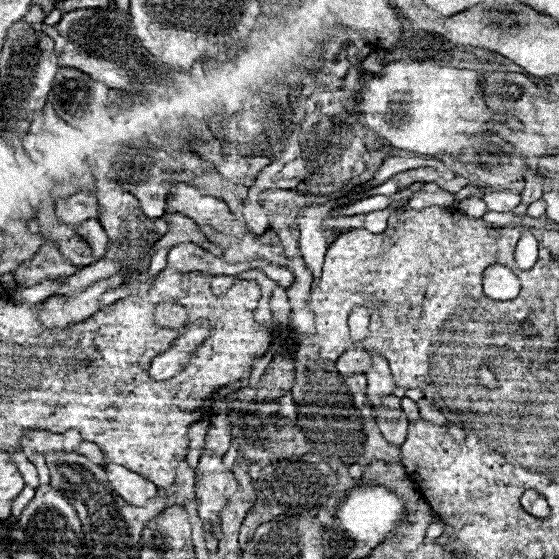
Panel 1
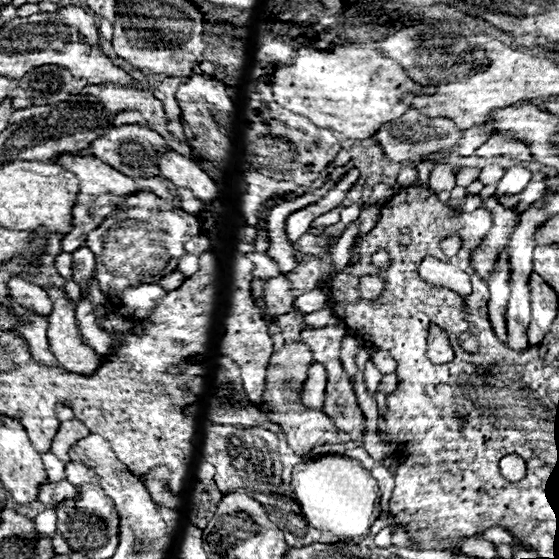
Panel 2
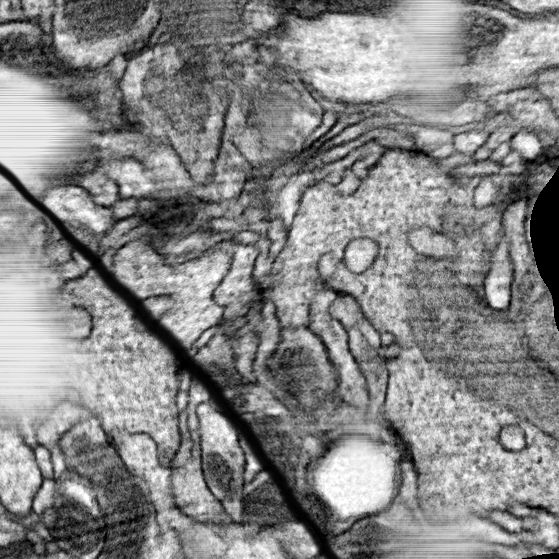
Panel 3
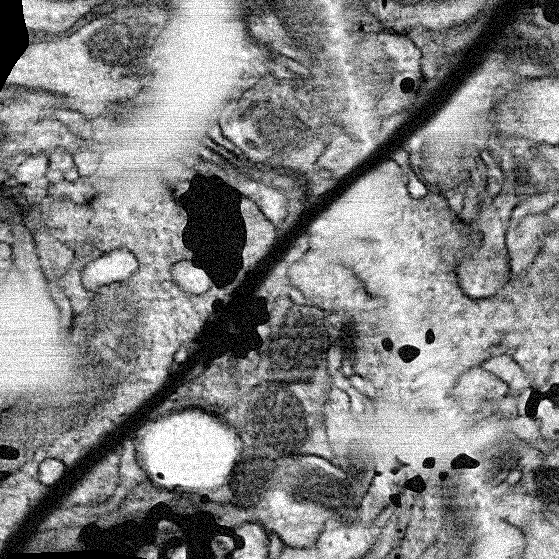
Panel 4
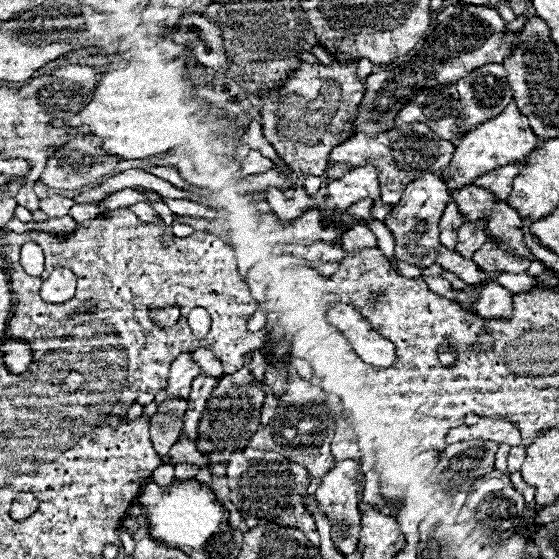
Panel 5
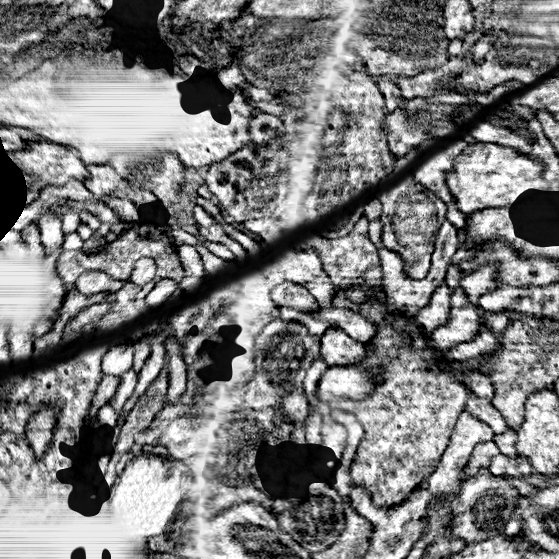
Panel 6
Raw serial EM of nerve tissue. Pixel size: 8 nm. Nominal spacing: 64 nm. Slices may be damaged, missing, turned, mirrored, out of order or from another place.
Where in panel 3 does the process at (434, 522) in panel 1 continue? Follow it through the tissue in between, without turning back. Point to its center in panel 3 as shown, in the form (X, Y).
(471, 527)

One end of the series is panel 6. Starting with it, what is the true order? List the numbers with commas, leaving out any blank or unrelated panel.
6, 2, 4, 3, 5, 1

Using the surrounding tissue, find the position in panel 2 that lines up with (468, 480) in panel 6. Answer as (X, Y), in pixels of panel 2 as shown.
(106, 497)

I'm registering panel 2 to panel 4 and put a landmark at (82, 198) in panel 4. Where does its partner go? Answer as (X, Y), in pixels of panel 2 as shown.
(464, 207)

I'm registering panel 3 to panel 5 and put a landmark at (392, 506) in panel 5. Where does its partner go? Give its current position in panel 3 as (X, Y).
(170, 458)

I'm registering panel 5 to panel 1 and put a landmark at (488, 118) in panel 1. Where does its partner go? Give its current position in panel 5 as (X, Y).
(70, 122)

